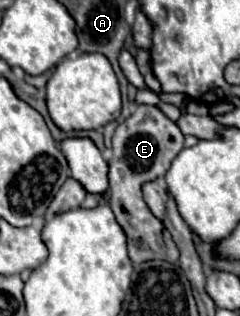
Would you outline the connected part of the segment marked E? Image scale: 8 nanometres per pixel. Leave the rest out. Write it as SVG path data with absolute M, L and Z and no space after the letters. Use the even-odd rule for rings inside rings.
M138 105L134 113L118 125L112 137L112 159L108 183L110 183L110 207L126 231L128 237L128 251L132 263L144 263L162 259L168 263L178 261L178 247L172 243L170 235L166 233L162 221L152 215L148 205L142 199L142 183L164 175L178 151L184 147L184 135L174 121L170 121L158 107L154 105Z

